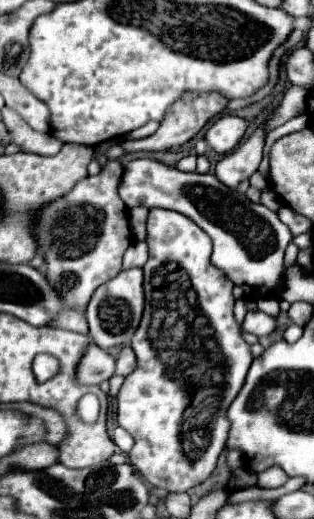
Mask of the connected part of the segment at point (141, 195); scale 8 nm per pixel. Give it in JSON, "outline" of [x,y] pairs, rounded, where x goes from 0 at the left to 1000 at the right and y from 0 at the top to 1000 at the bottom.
{"outline":[[[439,304],[401,316],[376,374],[408,401],[446,393],[465,401],[503,397],[561,405],[618,424],[675,459],[675,509],[713,520],[758,551],[834,555],[834,563],[783,563],[783,570],[822,574],[841,563],[866,563],[885,551],[885,539],[904,532],[904,482],[930,462],[930,451],[892,428],[879,408],[834,393],[796,389],[777,374],[713,355],[701,374],[701,355],[707,351],[682,335],[599,335],[497,308]]]}

